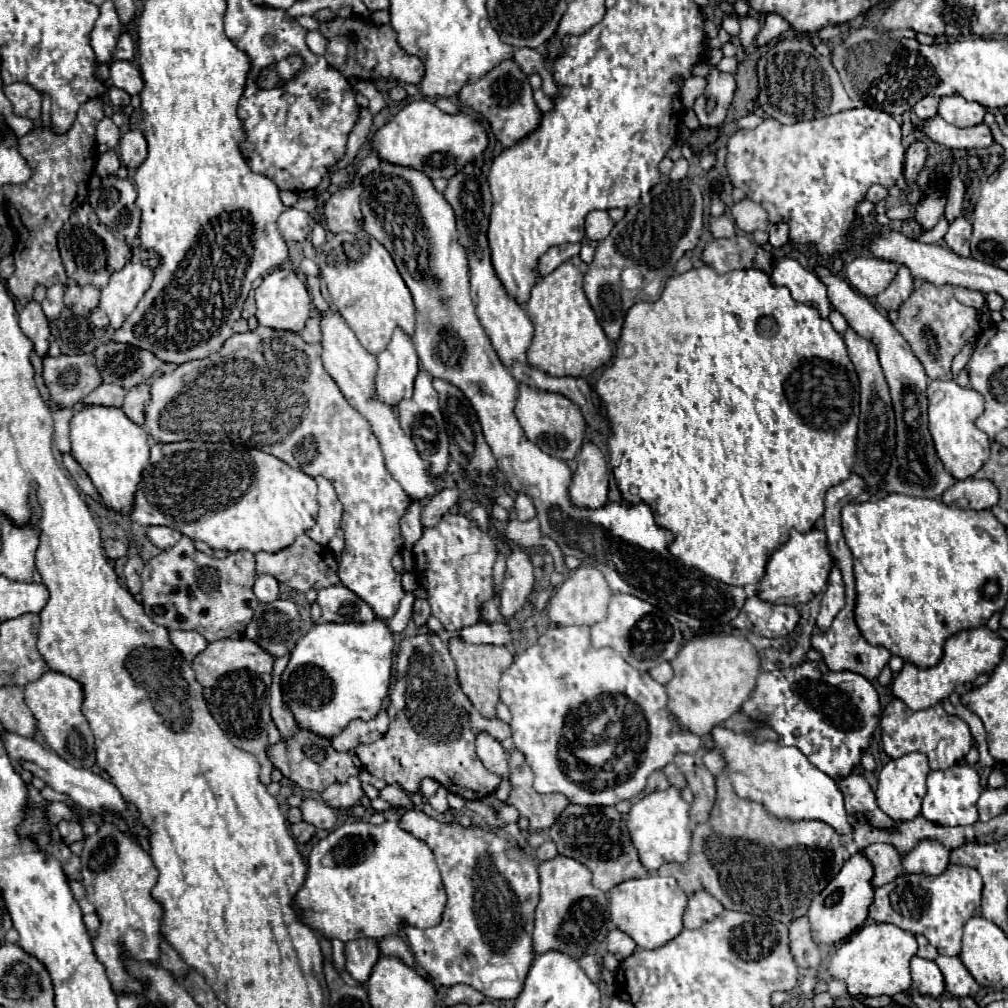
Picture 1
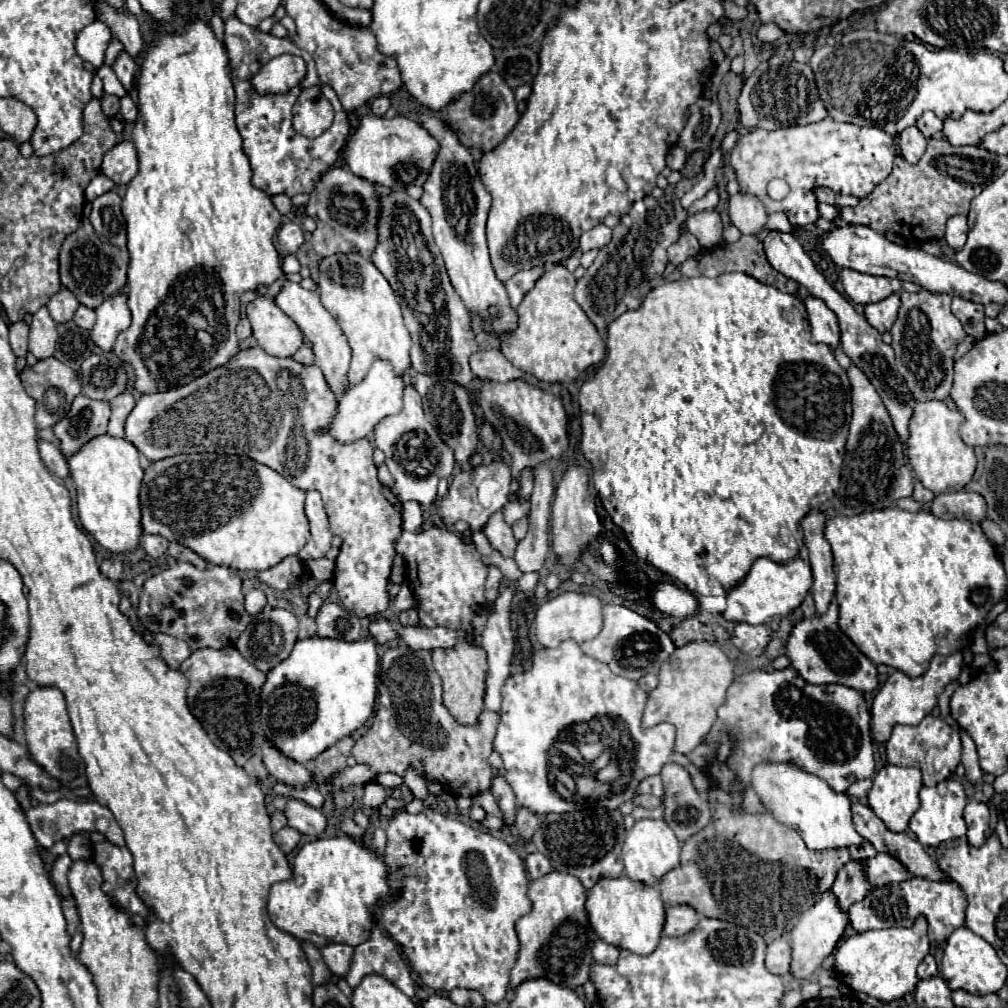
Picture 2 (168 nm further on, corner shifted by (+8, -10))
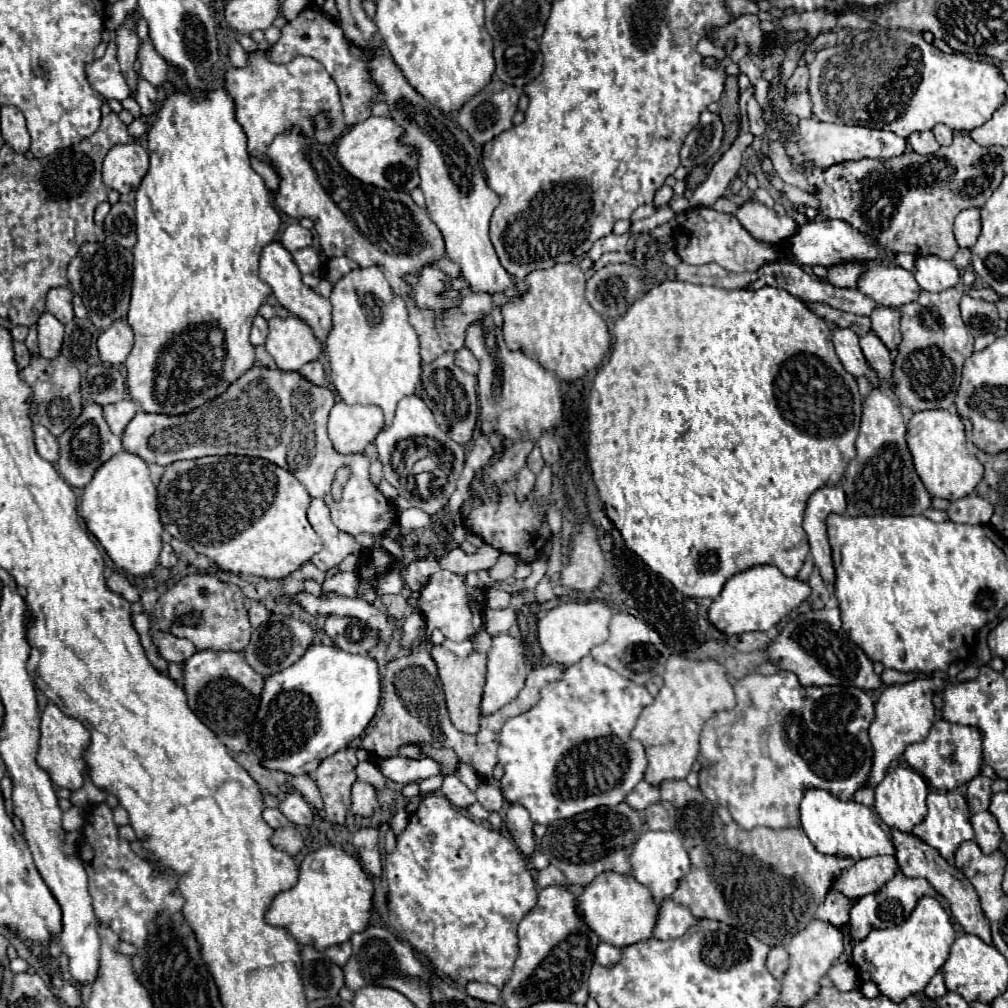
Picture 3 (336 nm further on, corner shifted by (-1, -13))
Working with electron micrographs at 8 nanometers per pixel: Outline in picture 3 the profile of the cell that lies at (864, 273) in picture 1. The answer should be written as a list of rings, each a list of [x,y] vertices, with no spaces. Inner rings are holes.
[[[884,261],[872,263],[858,277],[858,291],[884,307],[902,307],[920,295],[920,287],[912,271]]]

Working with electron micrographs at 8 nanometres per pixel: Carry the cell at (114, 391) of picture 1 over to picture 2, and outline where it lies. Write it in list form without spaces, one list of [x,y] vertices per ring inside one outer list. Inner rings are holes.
[[[79,394],[67,416],[53,426],[53,434],[59,442],[59,450],[65,458],[73,456],[73,452],[79,452],[89,440],[107,434],[107,422],[109,422],[111,408],[103,400],[91,400],[83,394]]]

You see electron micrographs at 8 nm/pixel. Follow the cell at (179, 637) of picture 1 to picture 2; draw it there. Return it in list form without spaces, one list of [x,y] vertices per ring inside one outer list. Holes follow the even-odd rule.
[[[153,634],[153,644],[159,646],[159,656],[173,670],[179,670],[181,662],[191,654],[189,646],[183,640],[177,640],[169,634]]]

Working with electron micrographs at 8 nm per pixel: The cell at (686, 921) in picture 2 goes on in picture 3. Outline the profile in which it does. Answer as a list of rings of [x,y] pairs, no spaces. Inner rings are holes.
[[[666,899],[660,905],[658,921],[654,927],[654,937],[656,939],[674,939],[682,937],[690,927],[694,927],[698,919],[690,913],[688,907],[674,903],[672,899]]]

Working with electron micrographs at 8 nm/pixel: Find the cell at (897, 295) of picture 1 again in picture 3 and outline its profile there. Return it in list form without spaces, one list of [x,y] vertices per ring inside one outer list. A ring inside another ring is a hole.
[[[876,307],[870,315],[872,331],[888,349],[896,349],[900,343],[900,317],[900,309],[896,307]]]

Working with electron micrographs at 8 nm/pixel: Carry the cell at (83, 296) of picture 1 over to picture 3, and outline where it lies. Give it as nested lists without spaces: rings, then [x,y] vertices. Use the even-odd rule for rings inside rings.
[[[68,287],[50,289],[46,297],[46,309],[62,323],[70,323],[74,319],[72,309],[72,291]]]

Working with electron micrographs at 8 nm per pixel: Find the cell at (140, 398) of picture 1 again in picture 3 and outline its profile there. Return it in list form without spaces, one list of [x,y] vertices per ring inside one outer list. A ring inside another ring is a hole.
[[[124,399],[124,401],[118,401],[118,403],[106,405],[104,415],[106,415],[106,421],[110,425],[110,431],[120,437],[124,433],[126,425],[134,419],[134,415],[138,411],[142,411],[142,407],[132,399]]]

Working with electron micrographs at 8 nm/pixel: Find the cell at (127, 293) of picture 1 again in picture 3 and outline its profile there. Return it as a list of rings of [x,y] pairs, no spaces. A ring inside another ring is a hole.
[[[116,319],[106,331],[98,337],[98,351],[100,359],[106,363],[120,365],[126,361],[126,355],[130,353],[130,347],[134,343],[134,331],[126,323],[126,319]]]

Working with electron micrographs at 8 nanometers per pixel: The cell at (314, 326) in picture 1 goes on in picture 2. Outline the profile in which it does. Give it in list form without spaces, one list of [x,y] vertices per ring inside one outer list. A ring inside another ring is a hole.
[[[305,342],[305,344],[295,352],[293,360],[297,360],[299,364],[305,364],[305,366],[313,364],[313,350],[311,350],[311,346]]]

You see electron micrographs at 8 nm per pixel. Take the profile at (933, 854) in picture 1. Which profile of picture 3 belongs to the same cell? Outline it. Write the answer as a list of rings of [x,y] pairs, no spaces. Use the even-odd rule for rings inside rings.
[[[876,855],[860,859],[854,867],[850,867],[850,871],[844,871],[838,881],[834,881],[834,889],[842,891],[850,899],[860,899],[868,893],[876,893],[898,871],[900,869],[894,855]]]

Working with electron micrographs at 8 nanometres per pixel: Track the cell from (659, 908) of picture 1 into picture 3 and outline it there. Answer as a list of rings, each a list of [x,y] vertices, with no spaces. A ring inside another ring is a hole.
[[[612,871],[598,875],[594,883],[584,887],[584,893],[578,895],[578,909],[600,941],[614,947],[628,947],[640,941],[648,941],[658,921],[658,905],[650,891],[642,887],[632,875],[620,875]]]

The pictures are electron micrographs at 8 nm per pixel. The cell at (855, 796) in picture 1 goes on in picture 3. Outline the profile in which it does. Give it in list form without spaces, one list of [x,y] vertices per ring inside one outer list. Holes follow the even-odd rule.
[[[892,829],[890,835],[892,835],[892,843],[896,847],[896,861],[898,861],[900,869],[902,869],[902,873],[906,877],[924,877],[924,879],[928,879],[932,883],[932,887],[948,901],[950,913],[962,925],[962,929],[966,933],[978,935],[986,943],[992,943],[992,939],[990,939],[990,923],[988,923],[988,919],[984,917],[984,913],[980,909],[978,895],[972,889],[972,883],[962,875],[962,871],[958,871],[954,865],[950,865],[946,859],[942,859],[938,855],[938,851],[934,851],[934,847],[922,843],[916,835],[902,833],[898,829]]]

